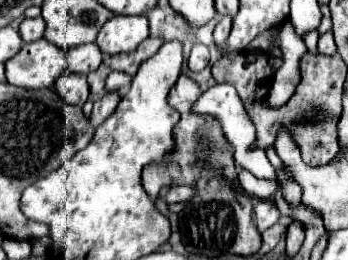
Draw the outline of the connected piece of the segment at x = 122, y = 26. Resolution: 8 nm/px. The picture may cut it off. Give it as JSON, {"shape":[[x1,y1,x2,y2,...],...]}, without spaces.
{"shape":[[112,16,98,34,98,46,102,54,134,52,142,40,148,38,146,16]]}

